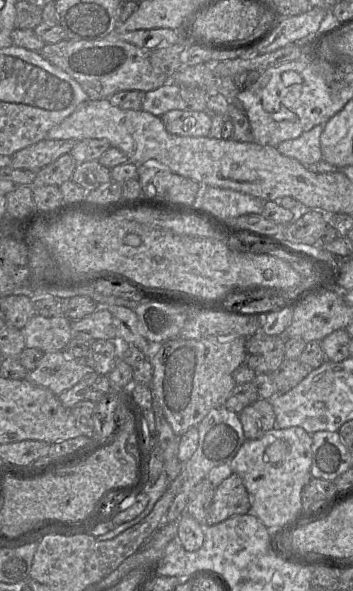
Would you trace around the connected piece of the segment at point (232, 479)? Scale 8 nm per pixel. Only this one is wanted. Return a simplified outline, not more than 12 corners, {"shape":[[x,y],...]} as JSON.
{"shape":[[232,473],[215,487],[207,525],[251,511],[241,477]]}

